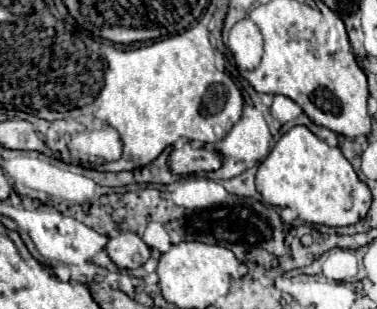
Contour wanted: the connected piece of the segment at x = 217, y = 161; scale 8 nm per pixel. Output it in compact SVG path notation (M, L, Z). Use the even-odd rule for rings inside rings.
M185 144L183 148L173 150L169 156L169 168L181 176L195 172L215 172L221 166L223 156L213 148L193 148L191 144Z

